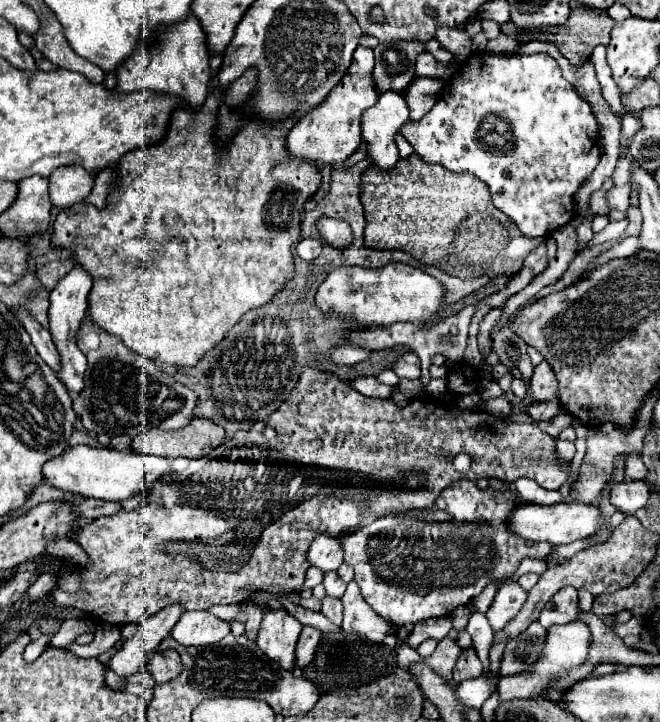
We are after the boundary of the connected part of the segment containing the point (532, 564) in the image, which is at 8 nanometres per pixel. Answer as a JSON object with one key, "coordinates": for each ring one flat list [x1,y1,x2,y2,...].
{"coordinates":[[524,560,520,566,518,566,518,570,506,580,506,584,508,582,516,582,522,574,526,574,526,572,536,572,536,574,542,574,546,570,546,562,544,560]]}

